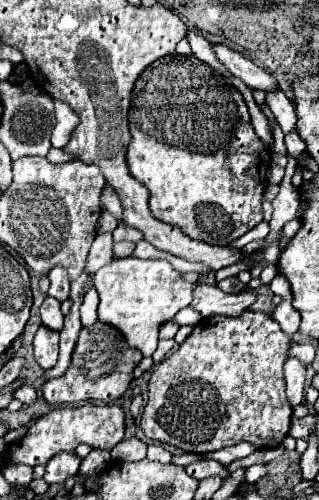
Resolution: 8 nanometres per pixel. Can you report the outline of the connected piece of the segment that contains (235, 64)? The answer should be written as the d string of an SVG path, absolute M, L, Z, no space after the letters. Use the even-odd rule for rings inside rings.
M212 43L212 51L216 55L216 59L232 73L232 77L238 77L240 81L244 81L250 89L260 89L260 91L272 91L278 87L276 79L264 71L262 67L258 67L250 57L230 49L228 45L214 45Z

